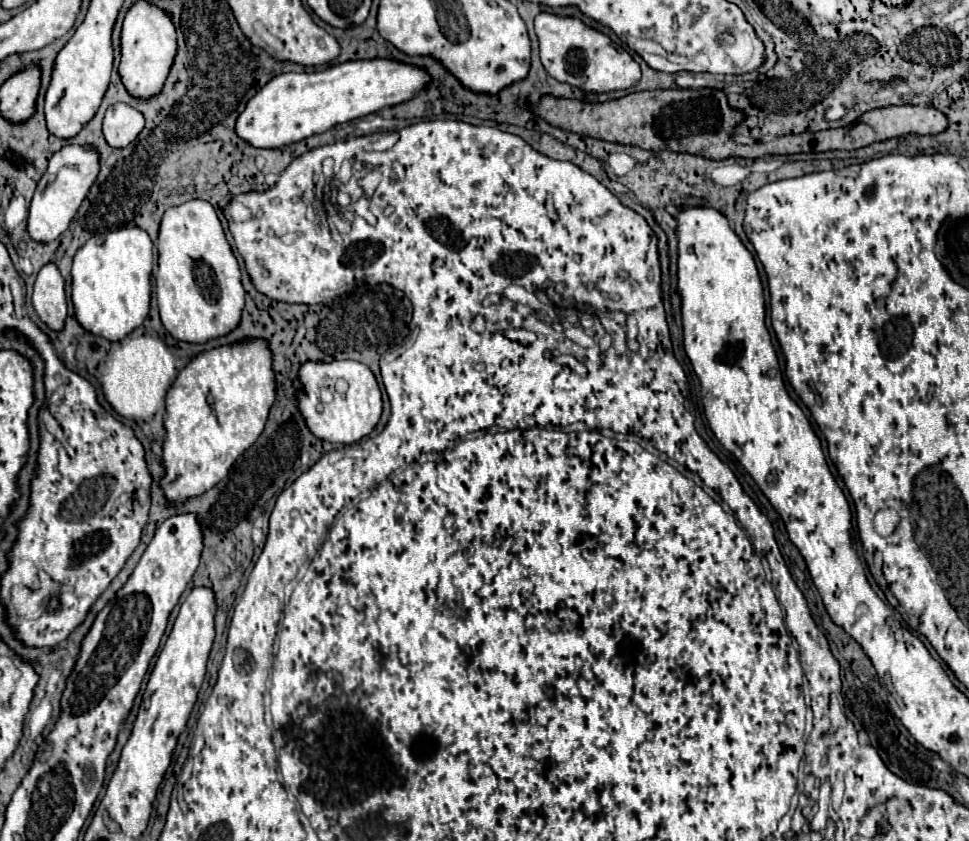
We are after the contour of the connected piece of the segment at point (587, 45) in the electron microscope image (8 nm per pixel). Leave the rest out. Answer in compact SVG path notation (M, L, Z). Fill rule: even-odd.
M540 13L534 19L534 29L540 43L540 61L548 75L584 91L606 93L628 89L640 81L640 65L624 49L616 49L608 35L588 27L576 17L560 17Z

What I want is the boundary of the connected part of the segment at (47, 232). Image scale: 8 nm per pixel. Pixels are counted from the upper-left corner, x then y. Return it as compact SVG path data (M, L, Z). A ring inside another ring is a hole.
M66 145L62 151L54 153L48 165L48 171L40 179L36 193L30 201L30 215L28 215L28 235L38 243L50 243L60 233L64 233L76 215L82 199L90 191L92 183L96 181L100 171L98 165L98 153L90 147L78 147L78 145Z

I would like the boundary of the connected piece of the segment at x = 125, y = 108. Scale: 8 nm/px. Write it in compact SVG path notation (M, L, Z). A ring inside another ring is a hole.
M116 103L106 111L102 133L110 147L122 149L138 137L142 127L144 127L144 117L140 111L136 111L126 103Z

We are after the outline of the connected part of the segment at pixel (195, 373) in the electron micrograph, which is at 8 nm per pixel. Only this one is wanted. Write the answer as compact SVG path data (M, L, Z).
M252 339L246 343L236 343L230 347L218 347L194 357L176 377L166 395L166 417L164 429L166 439L162 445L162 465L164 477L160 479L160 489L172 507L182 507L186 499L206 493L220 479L224 479L234 465L234 461L254 445L264 429L268 411L274 403L274 373L272 373L272 353L262 339Z

